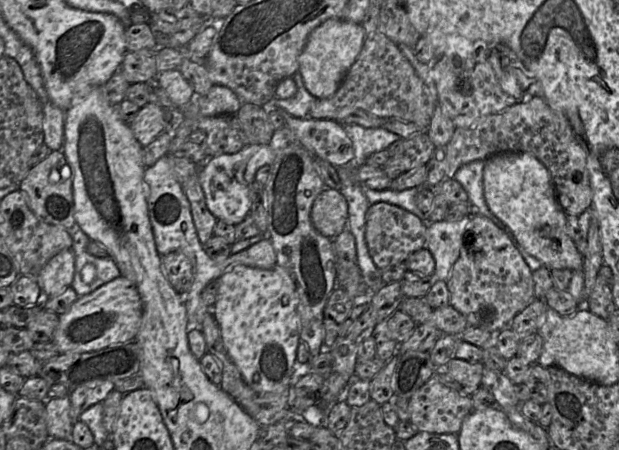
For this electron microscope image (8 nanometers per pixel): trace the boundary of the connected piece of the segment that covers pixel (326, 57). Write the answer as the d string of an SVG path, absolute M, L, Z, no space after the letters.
M343 18L328 19L315 28L298 60L298 72L307 91L316 99L332 97L360 54L366 37L362 24L352 23Z

